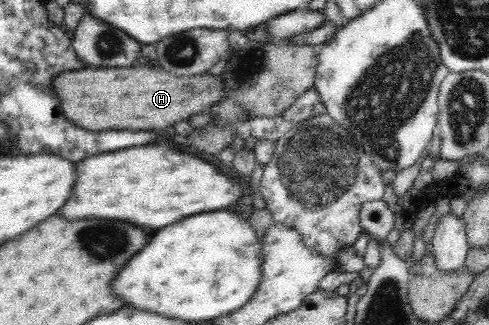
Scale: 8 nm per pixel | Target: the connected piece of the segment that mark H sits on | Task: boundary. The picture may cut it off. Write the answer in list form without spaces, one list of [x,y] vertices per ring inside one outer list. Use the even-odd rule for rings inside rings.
[[[160,67],[129,68],[90,68],[80,71],[62,71],[53,78],[54,94],[60,102],[62,114],[72,123],[78,123],[78,127],[90,127],[90,131],[108,131],[108,129],[132,129],[132,131],[154,131],[159,133],[176,122],[188,119],[194,113],[200,113],[218,103],[224,97],[222,83],[218,77],[210,77],[209,74],[193,75],[190,77],[178,77],[168,73]]]

